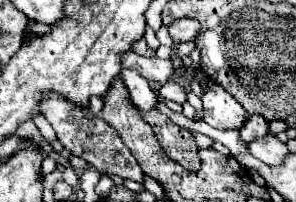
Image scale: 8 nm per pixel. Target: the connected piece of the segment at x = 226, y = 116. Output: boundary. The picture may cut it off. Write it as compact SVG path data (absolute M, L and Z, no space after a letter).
M209 80L209 86L203 90L201 100L203 100L203 120L209 126L221 130L237 130L249 116L225 88L219 88L215 80Z

